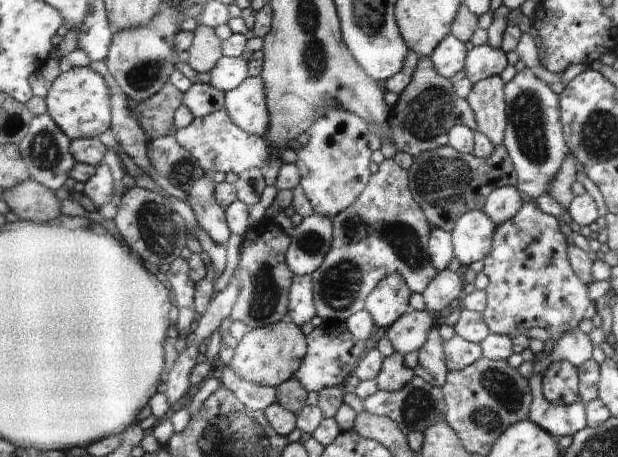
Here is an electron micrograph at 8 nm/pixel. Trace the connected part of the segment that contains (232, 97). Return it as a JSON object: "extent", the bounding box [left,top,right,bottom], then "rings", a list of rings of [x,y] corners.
{"extent":[224,76,269,136],"rings":[[[260,76],[247,77],[236,89],[226,93],[224,108],[234,124],[246,133],[265,136],[269,131],[267,94]]]}

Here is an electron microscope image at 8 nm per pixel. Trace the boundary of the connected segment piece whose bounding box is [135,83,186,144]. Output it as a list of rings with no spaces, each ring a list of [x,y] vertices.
[[[169,83],[148,101],[136,102],[135,112],[141,117],[150,144],[152,141],[175,134],[175,115],[185,104],[185,94]]]

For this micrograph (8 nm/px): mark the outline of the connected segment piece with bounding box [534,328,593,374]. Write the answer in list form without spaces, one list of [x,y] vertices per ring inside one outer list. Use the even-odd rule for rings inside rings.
[[[579,328],[568,330],[558,342],[554,344],[553,352],[547,357],[538,357],[534,364],[536,374],[545,374],[550,364],[558,360],[568,360],[574,367],[592,359],[593,343],[587,334],[581,332]]]

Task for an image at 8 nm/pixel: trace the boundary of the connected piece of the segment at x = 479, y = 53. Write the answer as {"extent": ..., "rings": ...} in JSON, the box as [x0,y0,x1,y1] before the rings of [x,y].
{"extent":[465,44,509,85],"rings":[[[488,44],[472,48],[466,59],[465,78],[474,85],[490,76],[499,76],[509,65],[506,55],[501,49]]]}

